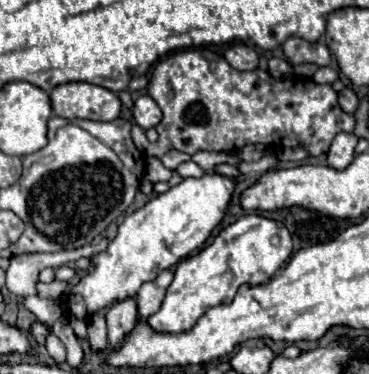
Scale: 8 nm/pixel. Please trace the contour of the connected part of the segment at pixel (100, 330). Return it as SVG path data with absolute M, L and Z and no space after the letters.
M94 313L88 319L88 343L94 353L100 353L108 347L108 329L106 329L106 319L100 313Z

